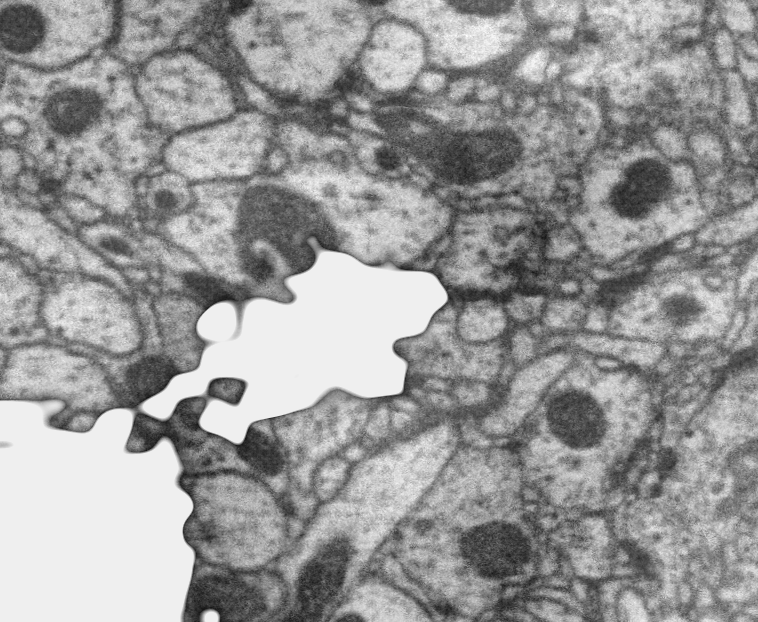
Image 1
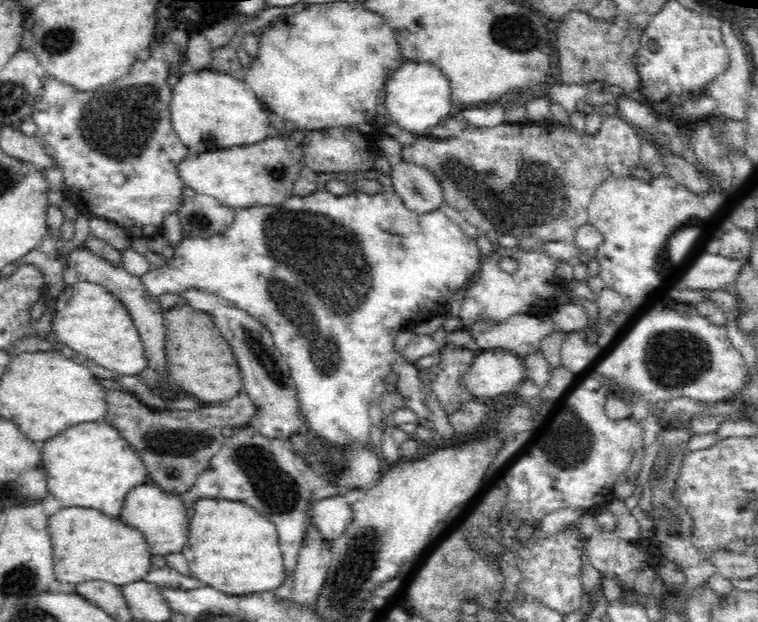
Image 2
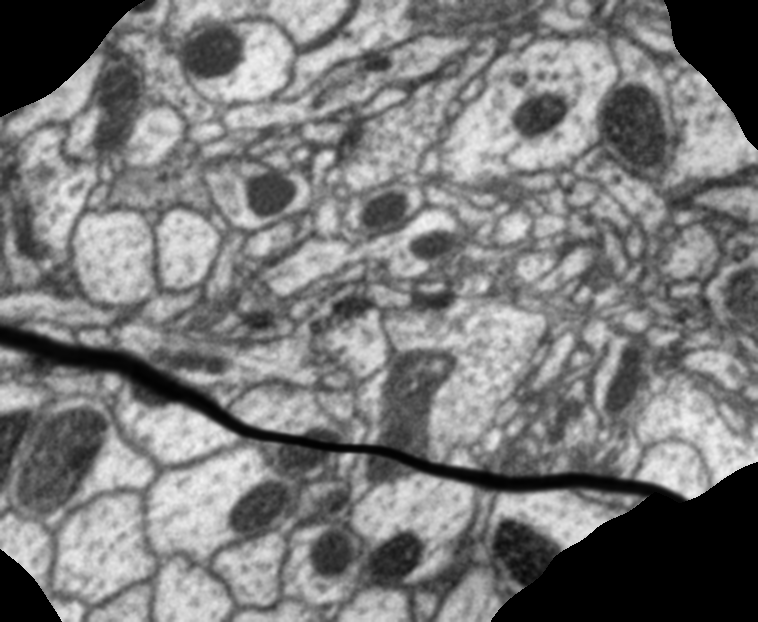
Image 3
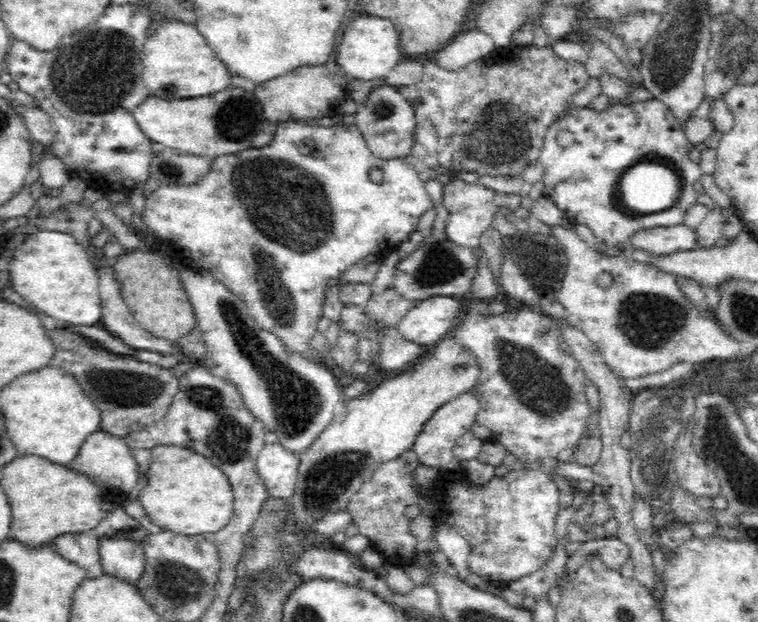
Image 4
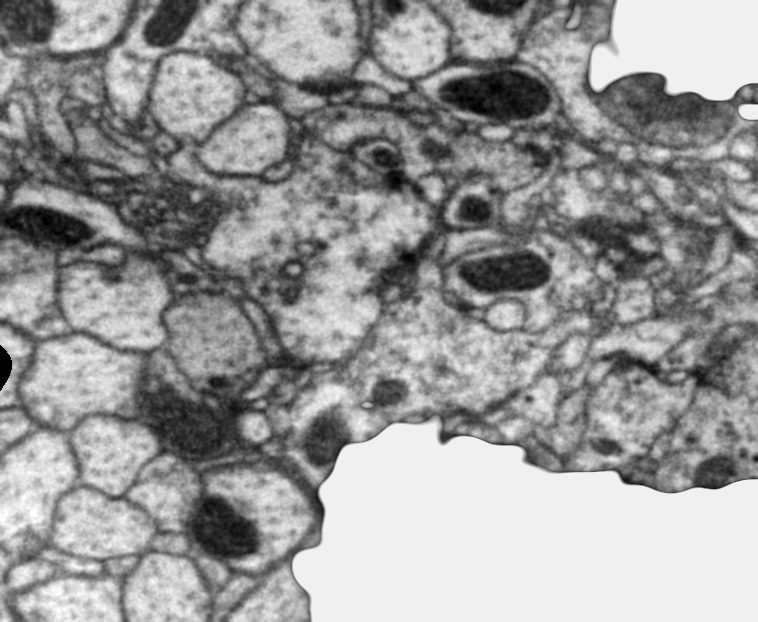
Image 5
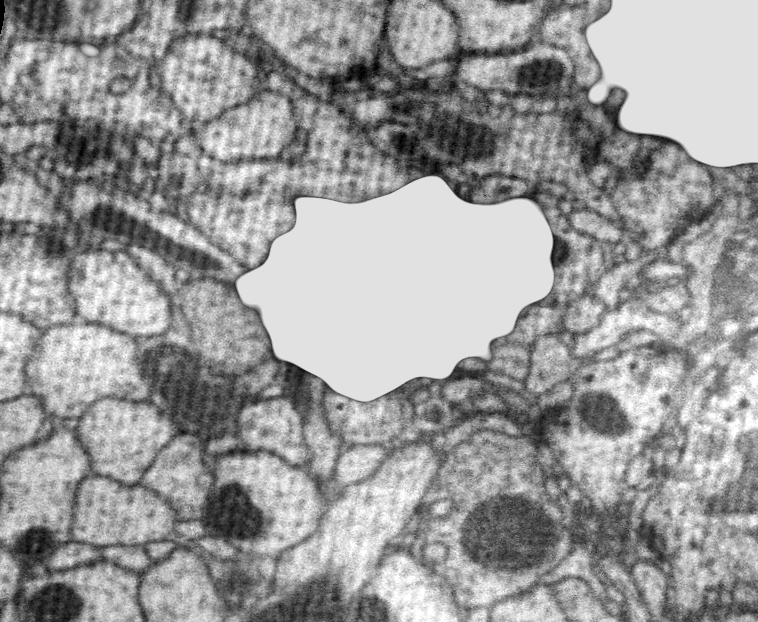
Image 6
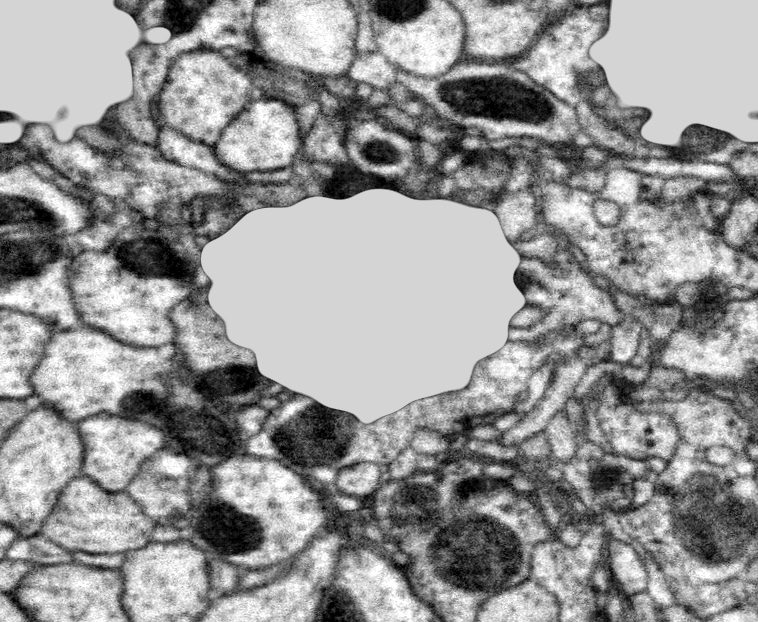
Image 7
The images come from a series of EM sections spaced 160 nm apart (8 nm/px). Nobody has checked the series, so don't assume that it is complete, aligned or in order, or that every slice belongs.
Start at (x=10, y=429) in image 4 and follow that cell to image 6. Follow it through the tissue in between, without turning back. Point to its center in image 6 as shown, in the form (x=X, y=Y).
(x=123, y=437)

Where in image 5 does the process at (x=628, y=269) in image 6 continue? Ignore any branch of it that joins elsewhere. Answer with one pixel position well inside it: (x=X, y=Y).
(x=424, y=357)

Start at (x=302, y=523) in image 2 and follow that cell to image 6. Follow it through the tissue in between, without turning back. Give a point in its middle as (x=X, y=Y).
(x=274, y=425)

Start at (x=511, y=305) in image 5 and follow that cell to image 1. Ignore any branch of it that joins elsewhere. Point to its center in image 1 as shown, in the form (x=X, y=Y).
(x=482, y=320)

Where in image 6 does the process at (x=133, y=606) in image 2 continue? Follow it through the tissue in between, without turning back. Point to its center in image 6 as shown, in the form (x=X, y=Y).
(x=136, y=559)

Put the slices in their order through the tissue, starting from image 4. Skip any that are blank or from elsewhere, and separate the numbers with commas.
4, 2, 1, 6, 5, 7, 3

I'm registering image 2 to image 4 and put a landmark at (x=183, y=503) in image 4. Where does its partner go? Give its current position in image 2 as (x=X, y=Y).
(x=225, y=560)

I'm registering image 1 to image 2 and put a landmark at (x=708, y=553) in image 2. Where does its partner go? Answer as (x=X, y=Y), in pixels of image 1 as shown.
(x=724, y=509)

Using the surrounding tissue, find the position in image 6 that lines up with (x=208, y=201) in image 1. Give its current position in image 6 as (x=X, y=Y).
(x=226, y=185)

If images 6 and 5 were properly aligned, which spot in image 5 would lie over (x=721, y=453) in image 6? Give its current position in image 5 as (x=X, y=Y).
(x=702, y=469)

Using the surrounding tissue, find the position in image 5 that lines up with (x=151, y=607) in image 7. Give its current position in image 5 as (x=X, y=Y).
(x=155, y=610)

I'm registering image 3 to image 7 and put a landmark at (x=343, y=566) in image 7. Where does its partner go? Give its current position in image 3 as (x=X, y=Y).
(x=507, y=513)

